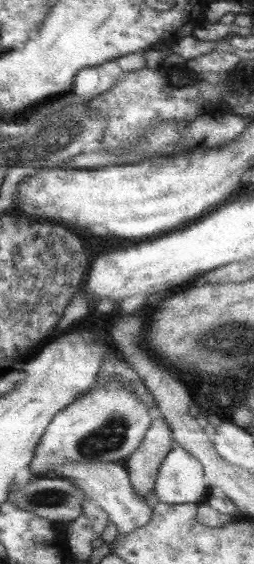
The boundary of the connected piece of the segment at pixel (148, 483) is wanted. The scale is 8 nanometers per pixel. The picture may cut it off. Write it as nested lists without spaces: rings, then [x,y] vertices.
[[[162,417],[150,422],[140,445],[122,462],[127,476],[140,498],[152,493],[158,468],[174,446],[169,425]]]

